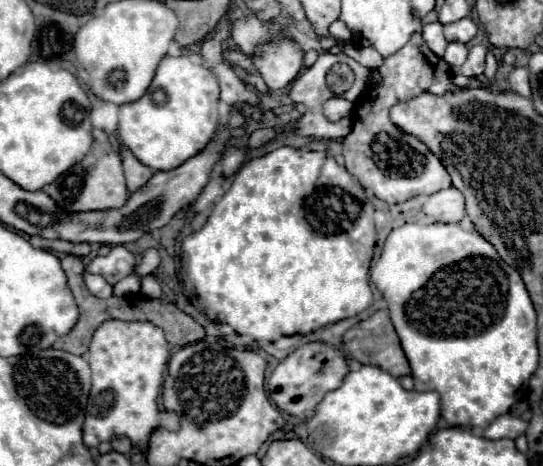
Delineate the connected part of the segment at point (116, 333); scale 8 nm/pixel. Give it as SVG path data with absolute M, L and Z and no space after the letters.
M112 319L96 329L86 355L92 369L92 391L82 427L86 447L96 447L100 441L110 441L114 435L126 435L132 445L146 447L152 429L174 427L168 421L174 421L176 415L160 413L158 409L158 393L168 367L168 355L164 331L148 321L128 323Z

